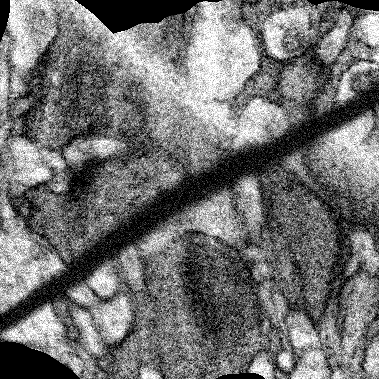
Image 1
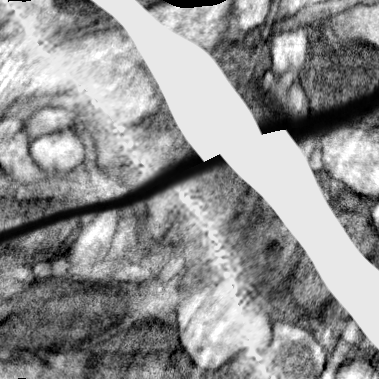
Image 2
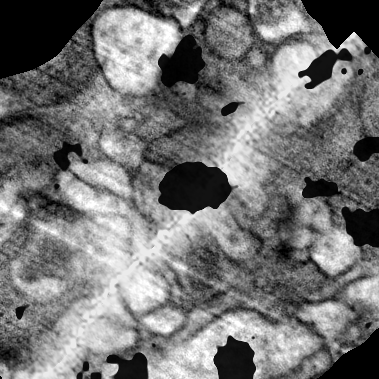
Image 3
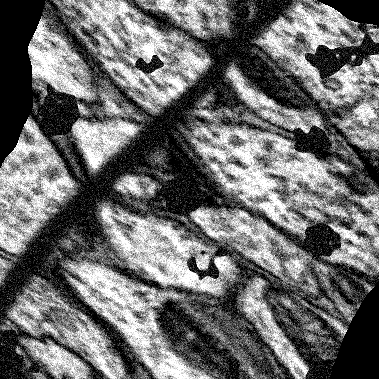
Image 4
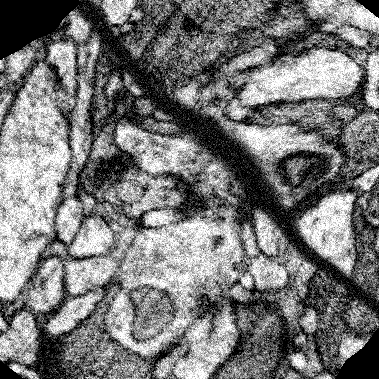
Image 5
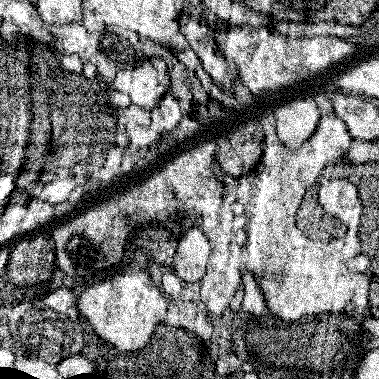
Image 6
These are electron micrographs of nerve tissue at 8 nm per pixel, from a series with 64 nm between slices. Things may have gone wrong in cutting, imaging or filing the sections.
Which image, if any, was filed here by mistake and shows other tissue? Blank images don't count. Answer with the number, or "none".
4

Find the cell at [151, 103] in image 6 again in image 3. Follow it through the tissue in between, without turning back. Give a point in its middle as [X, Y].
[335, 250]

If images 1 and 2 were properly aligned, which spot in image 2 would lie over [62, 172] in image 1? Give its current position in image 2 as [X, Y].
[281, 83]

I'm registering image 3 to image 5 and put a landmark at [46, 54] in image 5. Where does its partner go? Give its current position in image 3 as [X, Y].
[324, 333]

